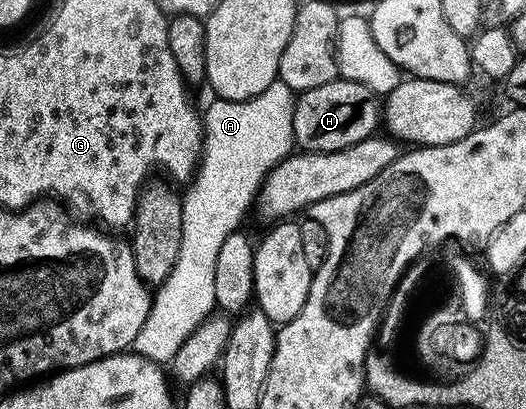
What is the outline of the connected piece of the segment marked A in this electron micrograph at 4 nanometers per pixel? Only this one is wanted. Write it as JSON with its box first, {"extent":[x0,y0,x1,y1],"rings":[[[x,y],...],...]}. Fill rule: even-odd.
{"extent":[134,80,297,365],"rings":[[[277,80],[272,82],[261,94],[257,94],[253,98],[244,99],[241,102],[233,102],[230,99],[223,99],[220,97],[214,98],[213,103],[208,107],[207,113],[203,115],[203,146],[202,157],[198,164],[198,169],[194,174],[194,177],[189,186],[190,189],[186,193],[182,194],[183,209],[183,234],[182,240],[179,245],[178,260],[175,261],[175,266],[171,273],[167,277],[167,281],[161,283],[154,292],[153,303],[151,309],[148,311],[147,319],[143,323],[143,328],[139,331],[139,335],[134,343],[134,348],[142,355],[147,356],[153,362],[160,363],[162,365],[171,363],[176,357],[176,353],[179,351],[181,345],[189,338],[192,332],[197,326],[202,324],[204,320],[212,316],[214,309],[216,308],[215,299],[215,266],[216,266],[216,254],[219,253],[220,246],[223,245],[225,239],[233,232],[236,232],[242,225],[240,225],[247,209],[256,202],[258,198],[260,188],[266,176],[272,171],[276,164],[279,164],[288,156],[294,152],[296,146],[296,139],[294,137],[294,111],[297,108],[296,104],[297,93],[287,85],[286,82]]]}

